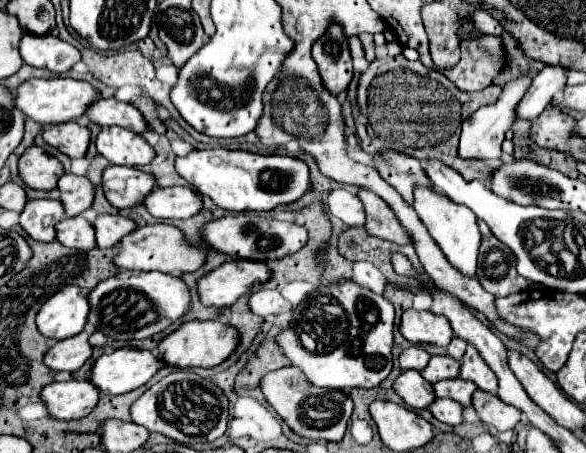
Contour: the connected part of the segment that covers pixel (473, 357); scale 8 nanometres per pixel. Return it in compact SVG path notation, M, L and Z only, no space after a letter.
M468 344L468 350L460 360L460 378L474 382L480 390L486 390L486 392L498 390L496 374L488 368L488 364L482 360L480 352L472 344Z

